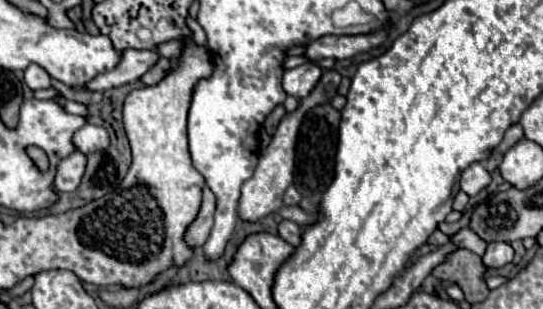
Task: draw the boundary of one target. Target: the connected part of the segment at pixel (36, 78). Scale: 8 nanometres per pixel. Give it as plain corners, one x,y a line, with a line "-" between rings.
28,66
24,70
24,82
28,84
30,90
40,90
40,88
50,88
50,76
44,68
40,66

